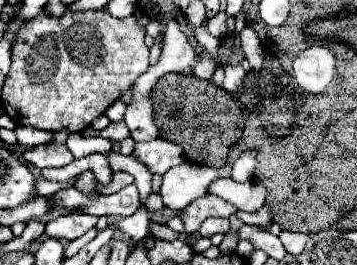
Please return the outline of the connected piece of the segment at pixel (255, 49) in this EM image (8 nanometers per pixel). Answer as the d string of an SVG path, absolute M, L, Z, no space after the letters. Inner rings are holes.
M246 26L242 32L240 32L240 40L242 40L242 52L244 52L244 58L250 62L252 70L260 70L262 68L262 44L260 44L260 38L256 36L256 32Z

